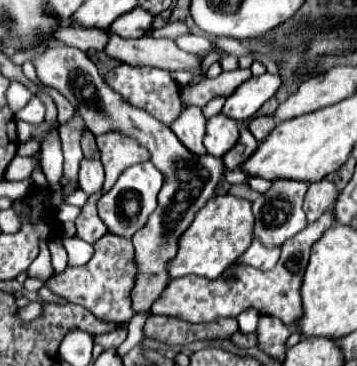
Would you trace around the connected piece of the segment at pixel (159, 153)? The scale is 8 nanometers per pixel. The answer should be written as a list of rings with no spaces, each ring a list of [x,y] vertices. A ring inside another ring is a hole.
[[[52,45],[34,61],[34,65],[38,71],[38,79],[46,87],[58,89],[74,107],[78,107],[76,111],[80,113],[86,127],[94,135],[116,131],[140,141],[140,145],[148,149],[150,161],[164,175],[164,185],[158,193],[156,211],[152,213],[152,217],[148,217],[144,229],[136,231],[132,237],[136,249],[136,261],[138,261],[138,277],[132,289],[134,311],[148,311],[170,281],[166,273],[166,263],[174,259],[178,251],[178,237],[188,229],[194,215],[206,205],[206,201],[210,197],[216,197],[216,189],[224,179],[226,165],[222,159],[216,159],[208,153],[196,155],[184,149],[184,145],[168,125],[156,121],[144,109],[128,105],[124,97],[120,97],[120,93],[116,93],[110,85],[106,85],[106,81],[100,77],[88,53],[70,45]]]

